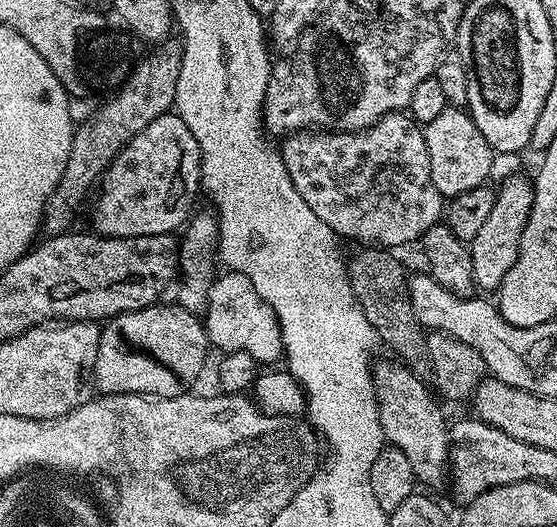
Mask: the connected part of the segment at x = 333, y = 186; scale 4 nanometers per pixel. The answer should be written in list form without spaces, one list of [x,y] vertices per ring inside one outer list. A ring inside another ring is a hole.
[[[403,112],[387,114],[384,118],[378,118],[371,126],[366,126],[364,130],[337,130],[334,132],[324,132],[318,128],[301,130],[293,134],[286,135],[282,139],[281,153],[283,163],[289,172],[289,180],[293,180],[293,188],[301,192],[301,200],[317,212],[317,220],[325,220],[329,228],[340,239],[352,238],[355,244],[374,244],[379,248],[396,248],[395,246],[407,246],[410,242],[418,243],[426,234],[429,227],[436,225],[440,221],[445,210],[445,199],[442,194],[433,188],[433,176],[429,176],[429,152],[425,148],[425,136],[423,126],[416,122],[414,118]]]

